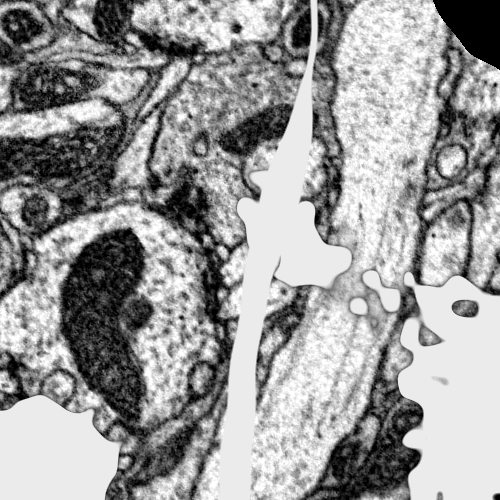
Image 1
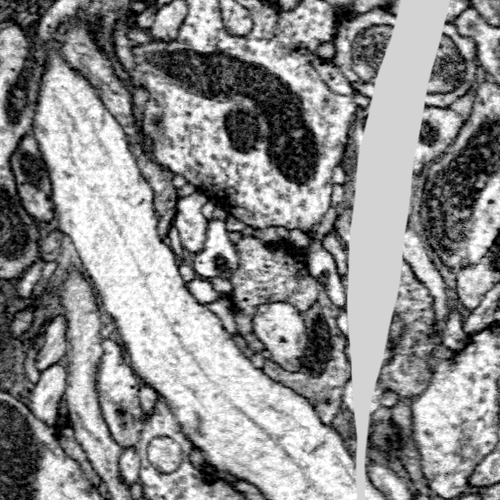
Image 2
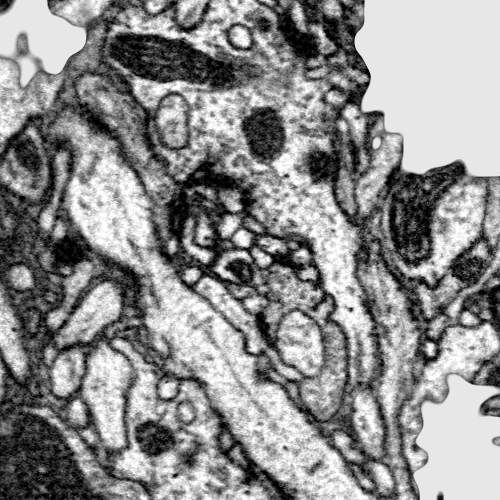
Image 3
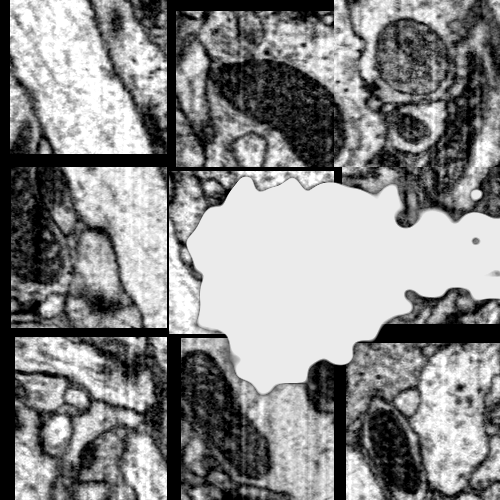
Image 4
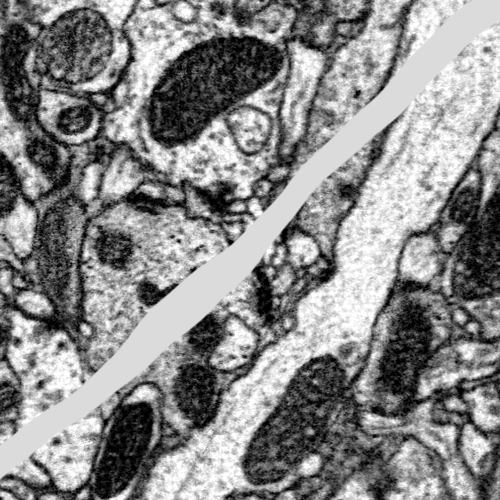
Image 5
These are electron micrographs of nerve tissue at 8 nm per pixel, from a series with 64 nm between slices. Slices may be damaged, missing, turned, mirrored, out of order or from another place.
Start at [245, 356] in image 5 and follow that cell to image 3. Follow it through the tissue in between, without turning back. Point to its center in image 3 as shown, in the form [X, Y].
[299, 340]

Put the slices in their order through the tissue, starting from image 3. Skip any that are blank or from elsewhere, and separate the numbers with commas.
3, 2, 1, 4, 5

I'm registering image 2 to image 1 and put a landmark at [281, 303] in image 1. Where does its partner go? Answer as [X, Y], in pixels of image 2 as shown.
[183, 228]

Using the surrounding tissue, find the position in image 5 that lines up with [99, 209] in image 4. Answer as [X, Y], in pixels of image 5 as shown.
[419, 223]

